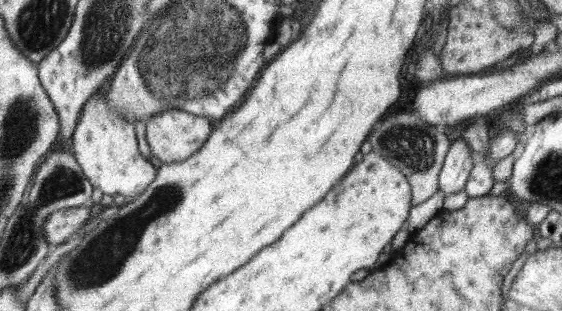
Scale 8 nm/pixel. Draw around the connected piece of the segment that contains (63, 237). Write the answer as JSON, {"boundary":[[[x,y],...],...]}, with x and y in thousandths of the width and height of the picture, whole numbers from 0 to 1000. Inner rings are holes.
{"boundary":[[[160,656],[110,672],[84,695],[77,714],[80,768],[91,791],[117,778],[132,749],[142,746],[160,701]]]}

